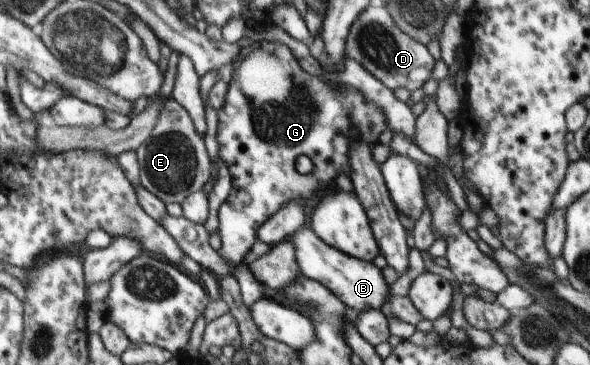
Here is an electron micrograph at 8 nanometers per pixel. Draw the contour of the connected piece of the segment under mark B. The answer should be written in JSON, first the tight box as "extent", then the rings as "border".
{"extent":[290,226,390,322],"border":[[[305,226],[296,231],[290,240],[294,243],[295,257],[303,276],[317,280],[341,299],[347,308],[346,318],[354,322],[364,310],[383,310],[390,287],[382,275],[382,270],[373,262],[348,256],[328,246],[311,228]]]}

